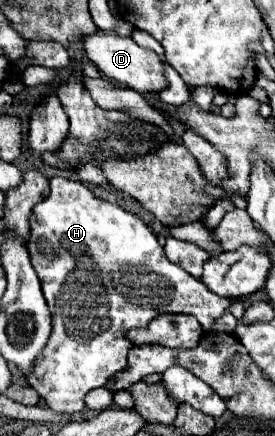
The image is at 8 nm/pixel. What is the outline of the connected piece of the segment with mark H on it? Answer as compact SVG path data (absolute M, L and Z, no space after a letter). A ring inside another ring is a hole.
M54 176L50 196L32 208L28 252L54 326L46 348L34 360L28 384L34 386L58 414L80 412L84 408L84 396L90 390L104 386L116 372L126 368L126 356L132 348L132 342L126 338L128 330L146 328L160 314L192 314L204 332L208 332L234 304L234 298L222 298L210 292L202 280L196 280L172 264L158 244L158 236L142 218L126 212L118 204L96 198L84 184L70 178Z

